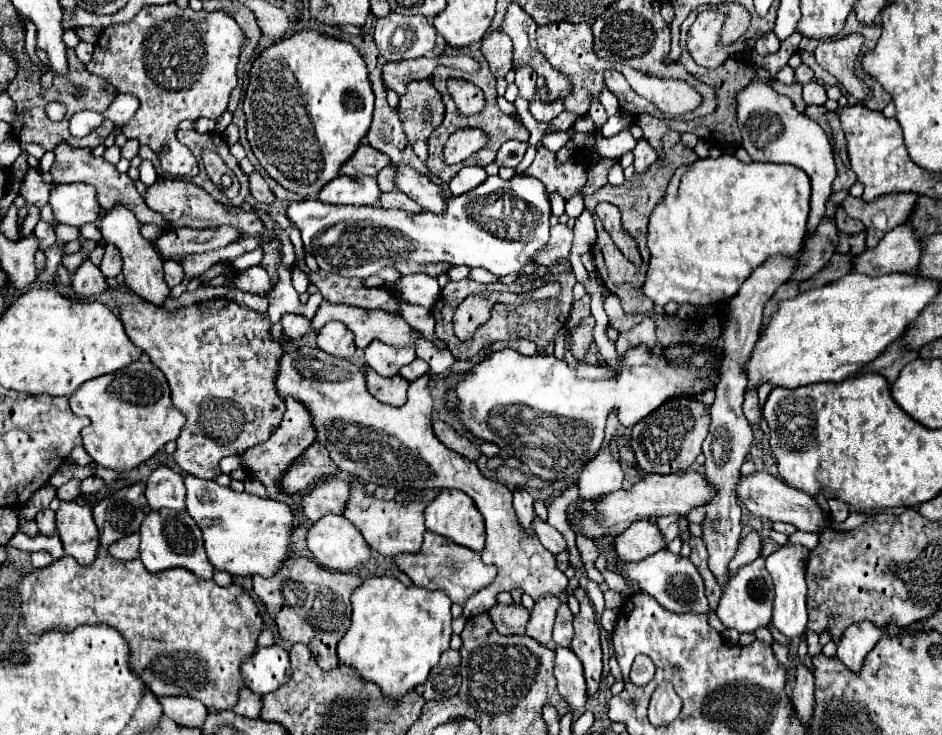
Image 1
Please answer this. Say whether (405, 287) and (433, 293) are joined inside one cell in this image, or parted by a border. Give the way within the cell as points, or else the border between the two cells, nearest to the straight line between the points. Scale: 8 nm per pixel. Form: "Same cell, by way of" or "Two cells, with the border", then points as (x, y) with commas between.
Same cell, by way of (407, 289)

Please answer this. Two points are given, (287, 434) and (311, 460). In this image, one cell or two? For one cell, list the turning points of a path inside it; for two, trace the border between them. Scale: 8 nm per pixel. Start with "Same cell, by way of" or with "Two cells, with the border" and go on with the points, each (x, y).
Two cells, with the border (289, 496), (284, 495), (284, 492), (280, 491), (279, 478), (287, 471), (288, 465), (291, 465), (295, 458), (302, 456), (303, 452), (316, 441)

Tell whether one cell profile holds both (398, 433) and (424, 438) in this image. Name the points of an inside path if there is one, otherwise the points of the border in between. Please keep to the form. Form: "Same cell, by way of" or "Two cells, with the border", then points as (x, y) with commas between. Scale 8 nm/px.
Same cell, by way of (411, 438)

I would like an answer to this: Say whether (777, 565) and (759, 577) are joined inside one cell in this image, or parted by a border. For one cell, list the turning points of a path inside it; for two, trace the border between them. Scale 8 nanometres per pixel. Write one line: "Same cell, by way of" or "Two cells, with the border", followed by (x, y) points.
Two cells, with the border (766, 559), (766, 567), (769, 571), (769, 574), (771, 575), (771, 578), (773, 579), (775, 589), (772, 620)

